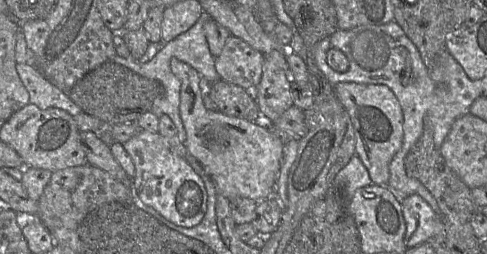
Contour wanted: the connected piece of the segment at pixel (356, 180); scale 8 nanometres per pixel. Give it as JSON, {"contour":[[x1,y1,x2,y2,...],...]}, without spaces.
{"contour":[[354,155,348,164,337,173,332,187,339,189,342,199,348,208,355,191,371,184,373,182,369,171,361,159]]}

